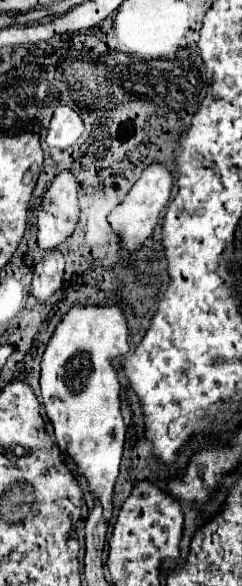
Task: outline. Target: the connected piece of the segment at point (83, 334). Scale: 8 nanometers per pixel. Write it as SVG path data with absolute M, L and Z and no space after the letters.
M73 304L57 324L41 360L41 396L55 428L57 446L79 464L93 496L101 500L107 520L112 517L112 496L125 444L121 384L113 360L129 352L127 338L127 318L117 304Z

